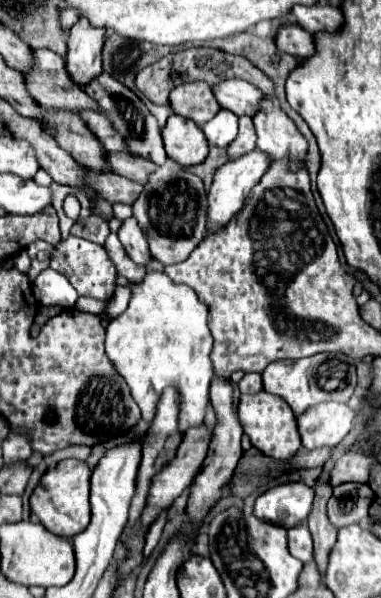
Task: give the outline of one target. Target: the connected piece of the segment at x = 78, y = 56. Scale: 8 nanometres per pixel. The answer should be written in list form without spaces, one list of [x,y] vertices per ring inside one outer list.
[[[80,17],[72,27],[68,37],[66,71],[74,81],[78,81],[78,85],[88,85],[102,73],[104,35],[104,29],[92,27],[84,17]]]

